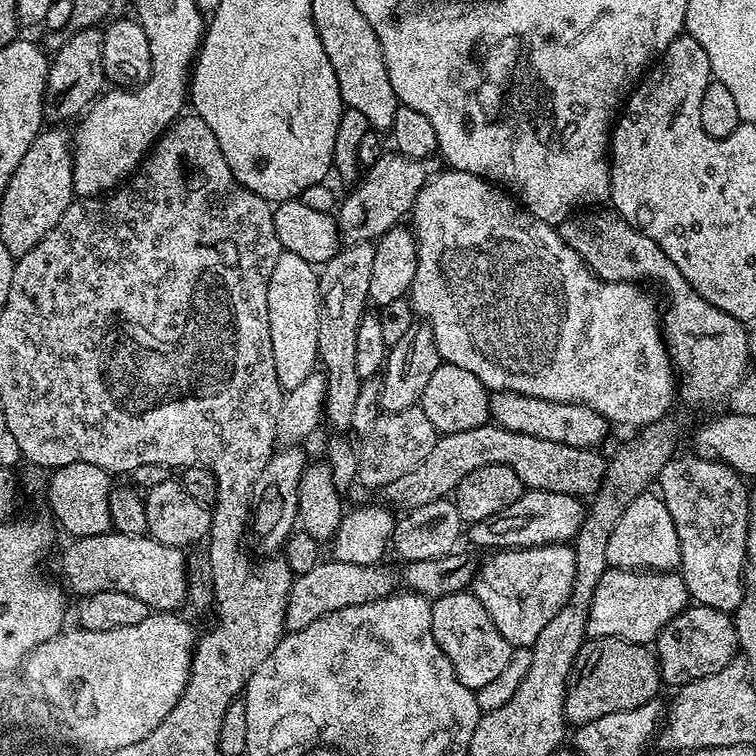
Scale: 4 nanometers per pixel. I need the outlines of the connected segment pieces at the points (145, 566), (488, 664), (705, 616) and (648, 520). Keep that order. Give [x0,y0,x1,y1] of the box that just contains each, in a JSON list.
[[60,531,188,612],[431,590,514,690],[654,604,739,686],[606,491,680,572]]

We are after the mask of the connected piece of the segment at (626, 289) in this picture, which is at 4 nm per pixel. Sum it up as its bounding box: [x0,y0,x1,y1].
[410,170,678,430]

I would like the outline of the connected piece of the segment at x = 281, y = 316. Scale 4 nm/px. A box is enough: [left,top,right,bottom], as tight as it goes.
[266,251,320,390]

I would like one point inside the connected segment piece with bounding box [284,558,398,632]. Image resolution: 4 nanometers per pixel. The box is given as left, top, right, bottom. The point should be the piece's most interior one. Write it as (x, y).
(332, 585)

